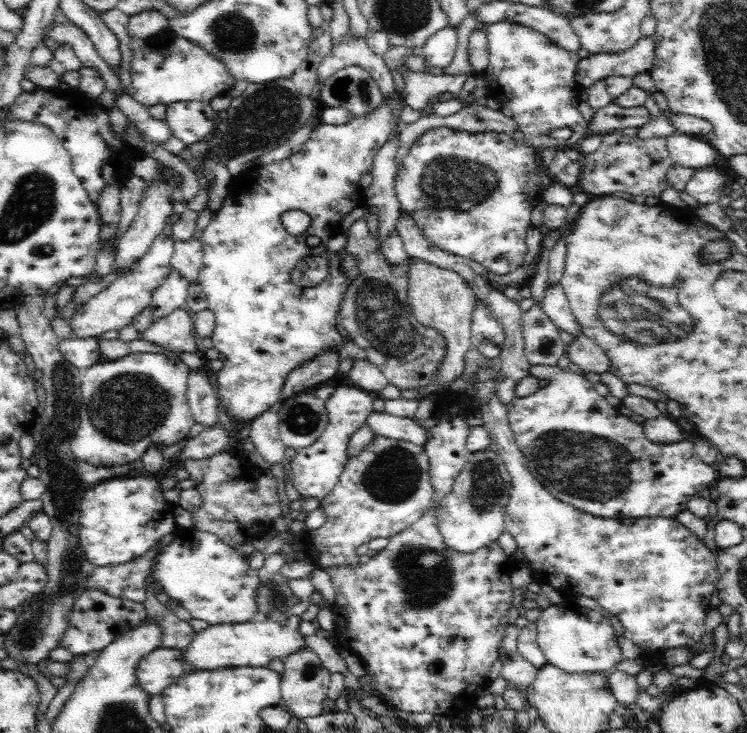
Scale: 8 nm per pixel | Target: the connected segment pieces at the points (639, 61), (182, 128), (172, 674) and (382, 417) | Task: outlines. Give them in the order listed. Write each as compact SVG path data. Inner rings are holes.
M641 37L626 52L589 54L576 63L574 78L583 90L607 76L627 76L634 80L639 73L651 71L653 48L651 37Z
M178 101L166 105L164 120L184 146L204 140L215 127L218 112L207 102Z
M158 647L138 663L136 683L148 697L154 697L185 672L182 650Z
M375 409L363 420L362 426L367 426L374 437L404 440L422 446L427 435L425 428L414 423L412 418L398 417Z

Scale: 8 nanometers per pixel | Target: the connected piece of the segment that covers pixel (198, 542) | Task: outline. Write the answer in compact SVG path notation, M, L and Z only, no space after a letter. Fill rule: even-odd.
M178 528L171 543L162 546L161 551L155 554L149 576L153 580L153 587L159 588L168 598L188 609L193 618L202 619L208 625L244 624L260 619L256 601L259 574L243 560L236 549L230 548L213 534Z

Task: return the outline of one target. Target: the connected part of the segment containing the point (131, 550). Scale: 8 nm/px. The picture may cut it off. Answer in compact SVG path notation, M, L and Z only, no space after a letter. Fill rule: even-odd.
M124 476L120 480L100 482L88 488L80 503L79 545L94 567L128 563L142 556L162 536L177 527L173 518L176 507L164 500L153 476Z

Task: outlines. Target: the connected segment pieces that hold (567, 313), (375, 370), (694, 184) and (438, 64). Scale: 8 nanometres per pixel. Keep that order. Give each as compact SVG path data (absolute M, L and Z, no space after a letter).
M559 282L547 284L544 288L544 297L541 300L544 313L556 324L559 331L565 331L570 337L580 334L580 327L574 321L574 314L569 307L569 302Z
M367 358L354 359L345 378L347 386L359 388L375 396L387 383L386 377L382 374L380 368Z
M715 166L694 169L694 176L688 182L685 192L700 203L712 204L731 189L724 175Z
M446 26L425 40L422 54L431 67L445 69L454 60L458 48L456 35L456 29Z

